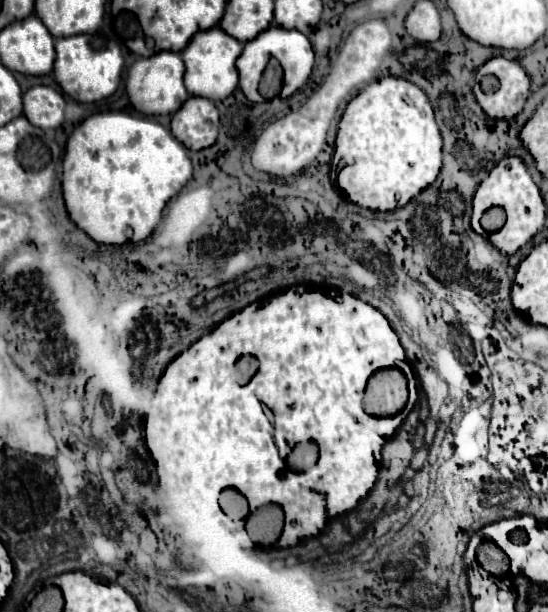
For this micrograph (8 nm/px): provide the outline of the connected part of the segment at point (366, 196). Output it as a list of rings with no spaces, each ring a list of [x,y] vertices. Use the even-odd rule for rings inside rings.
[[[381,78],[345,108],[336,133],[331,180],[363,208],[391,212],[431,186],[441,170],[441,134],[427,94],[409,80]]]

